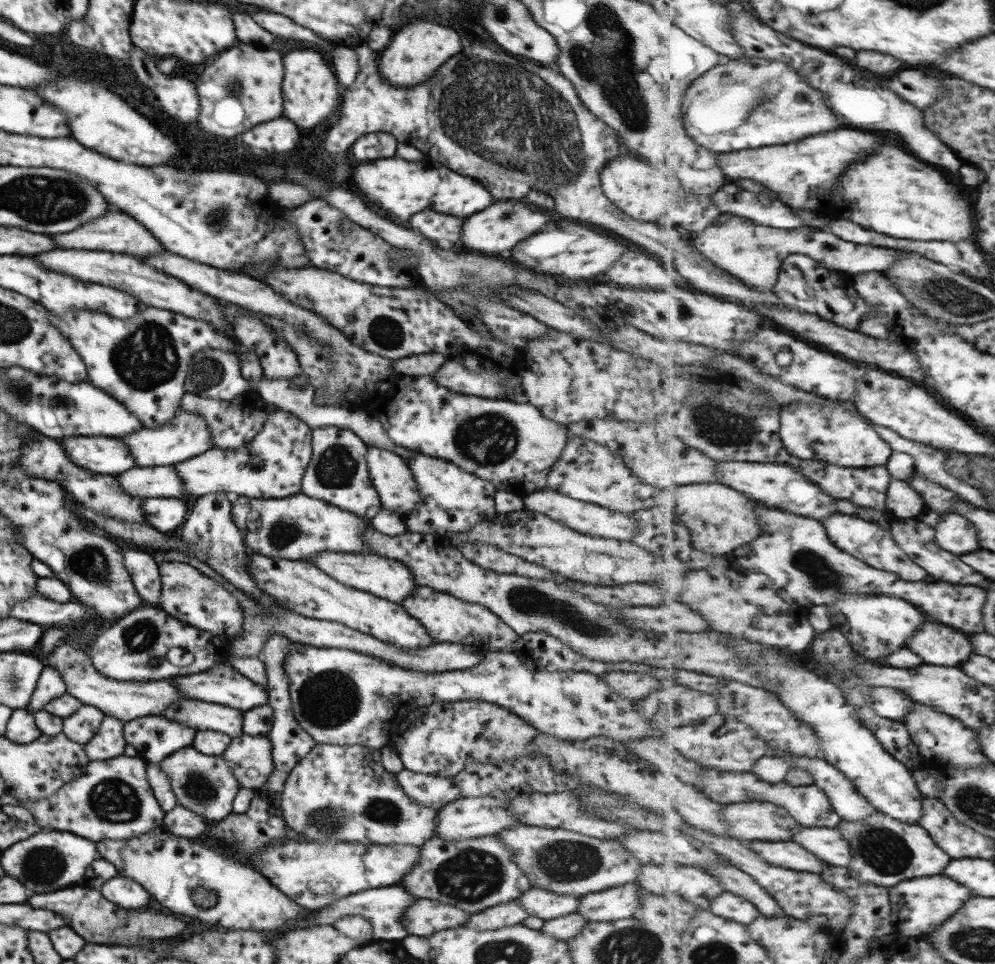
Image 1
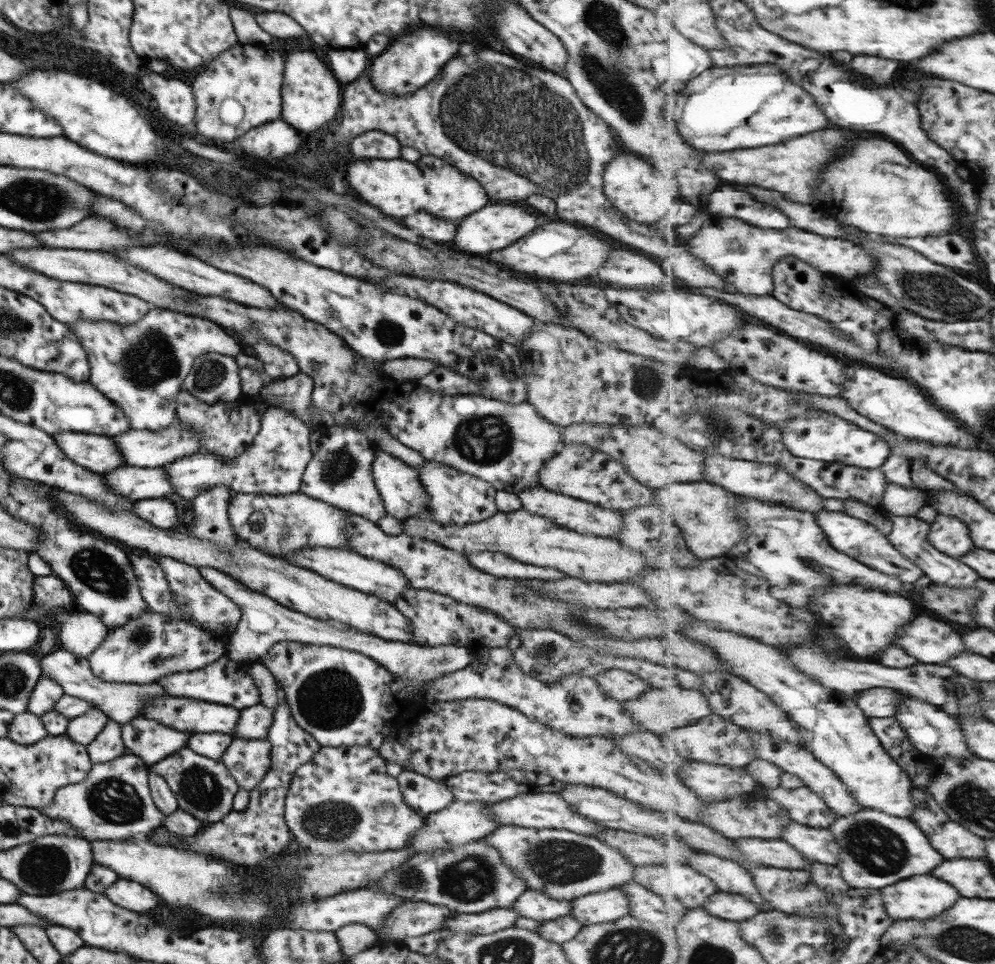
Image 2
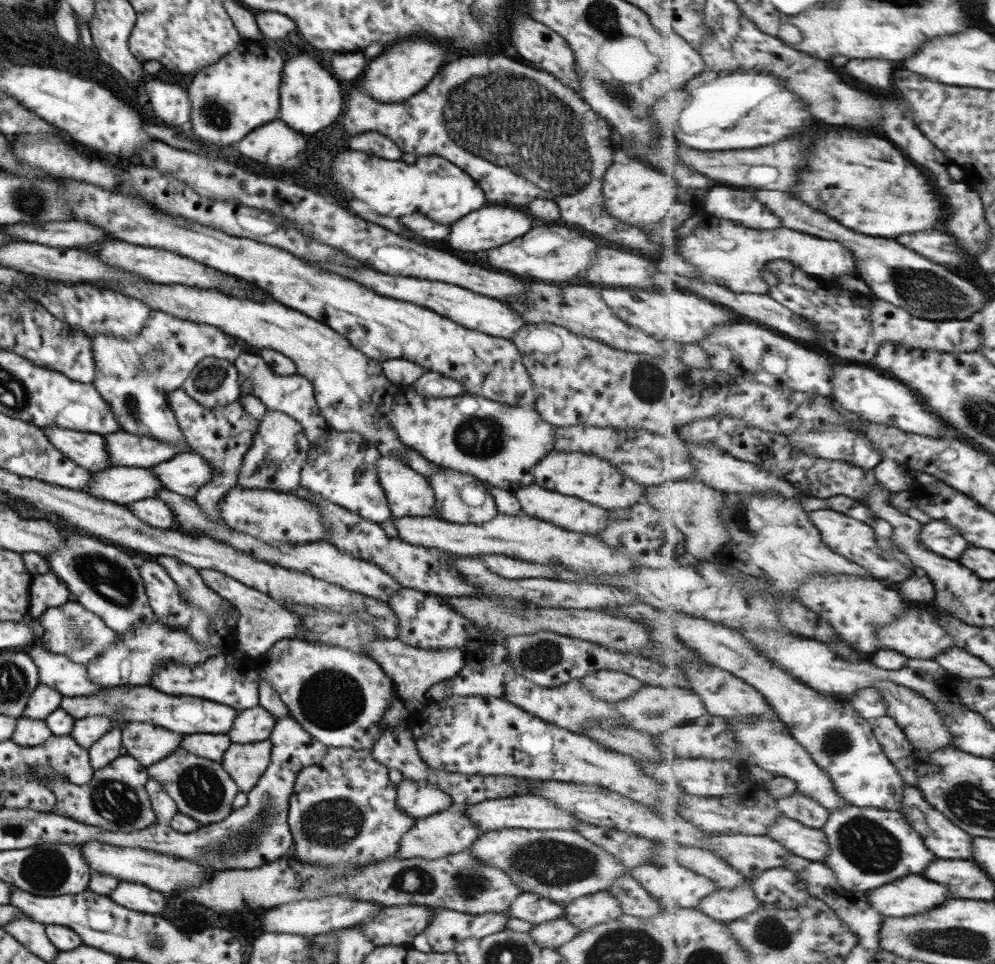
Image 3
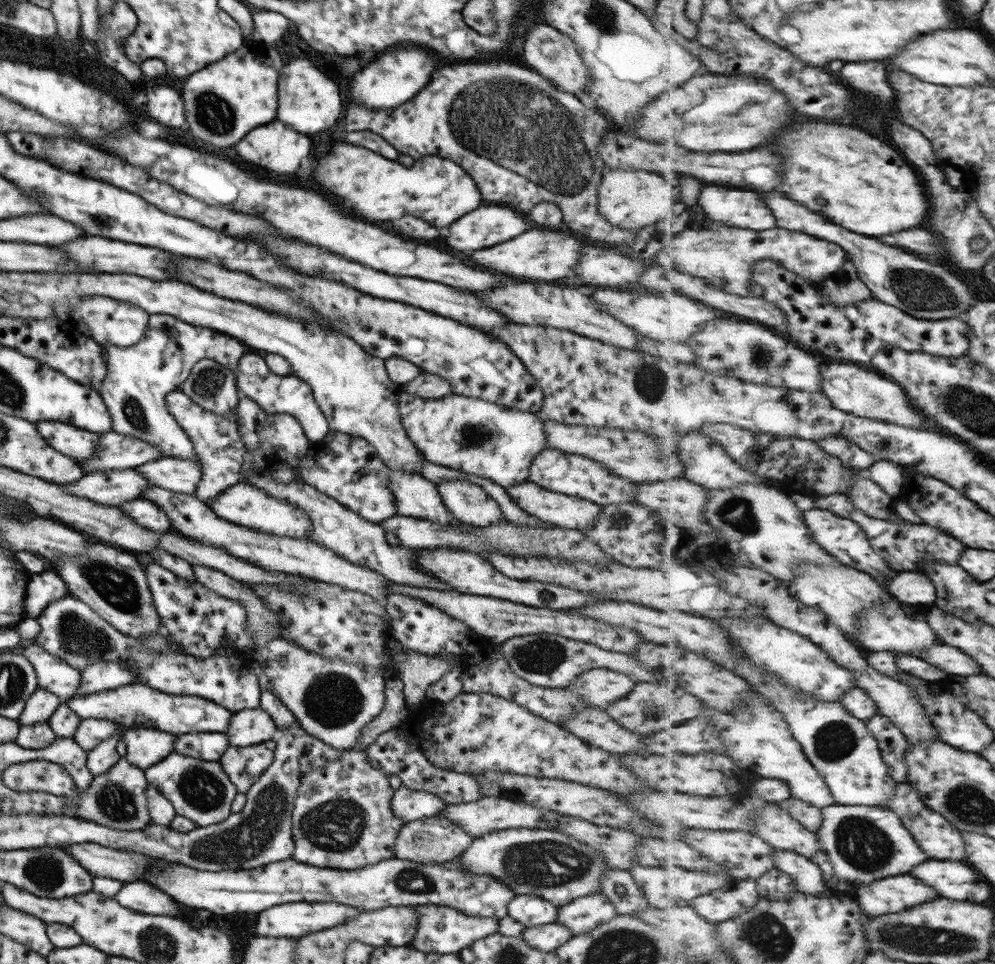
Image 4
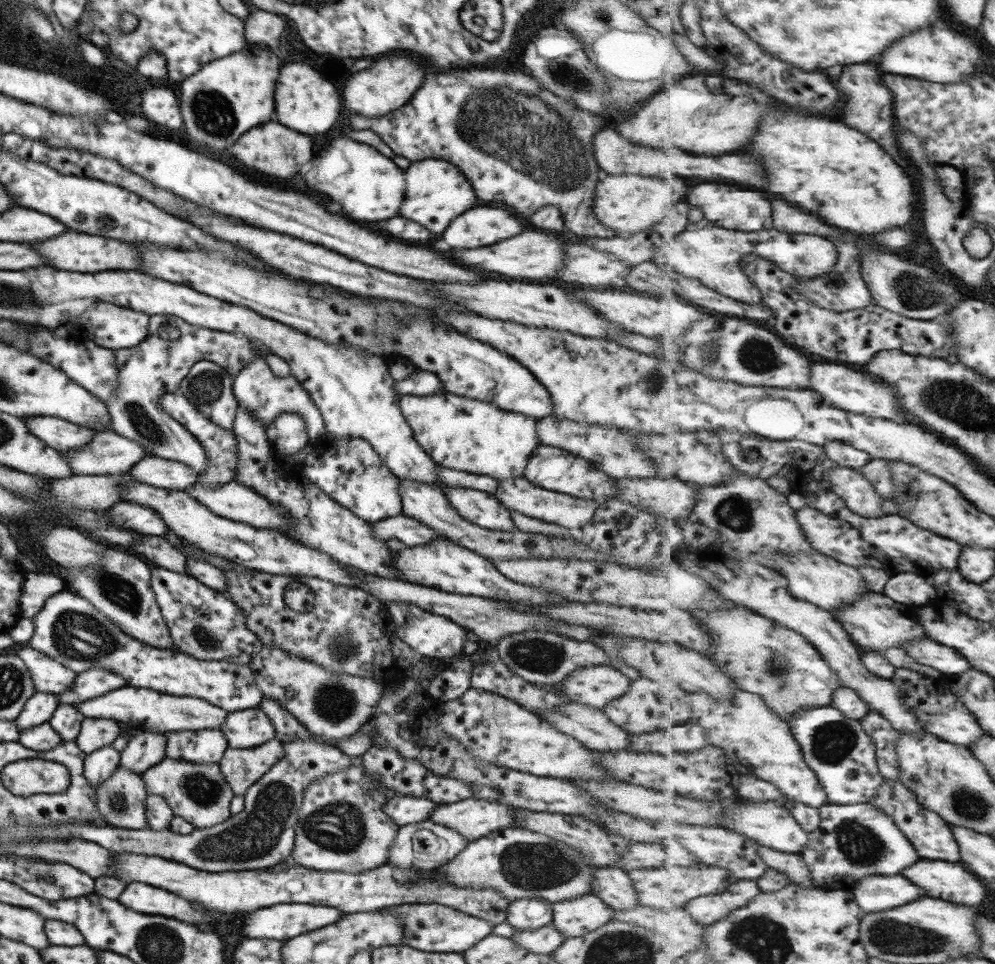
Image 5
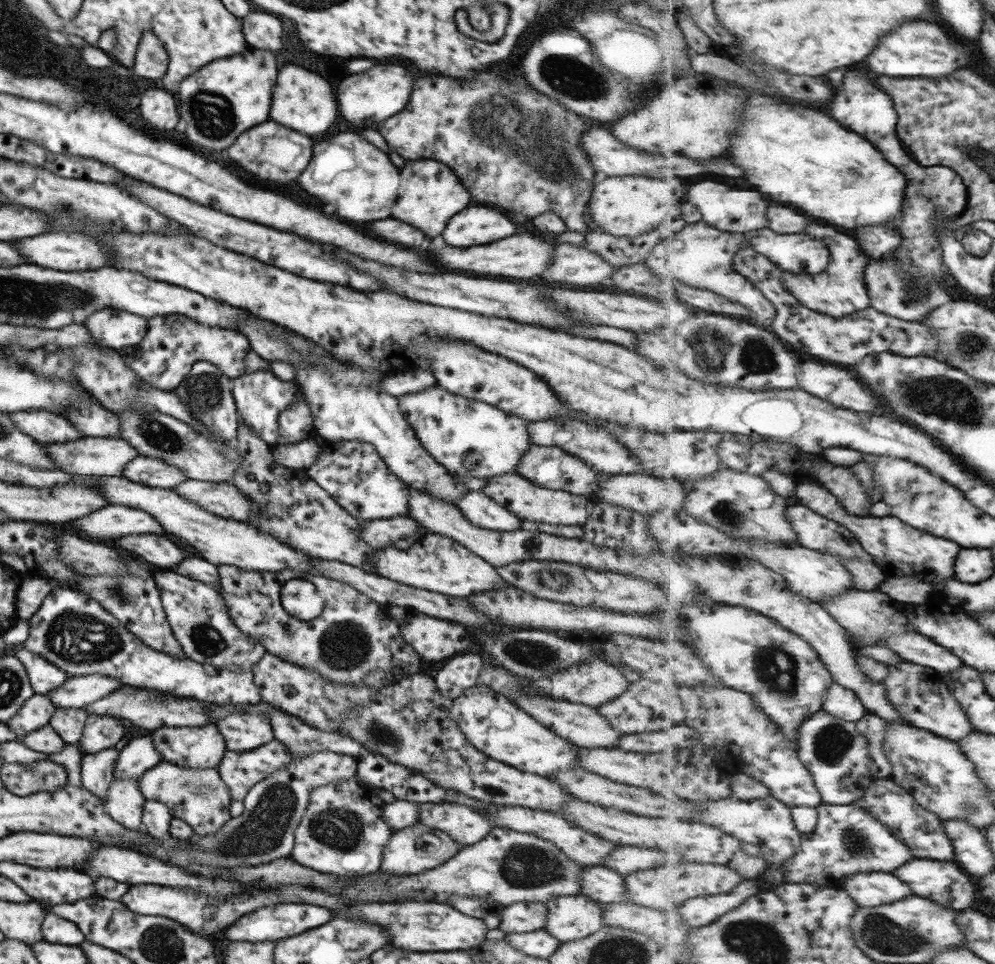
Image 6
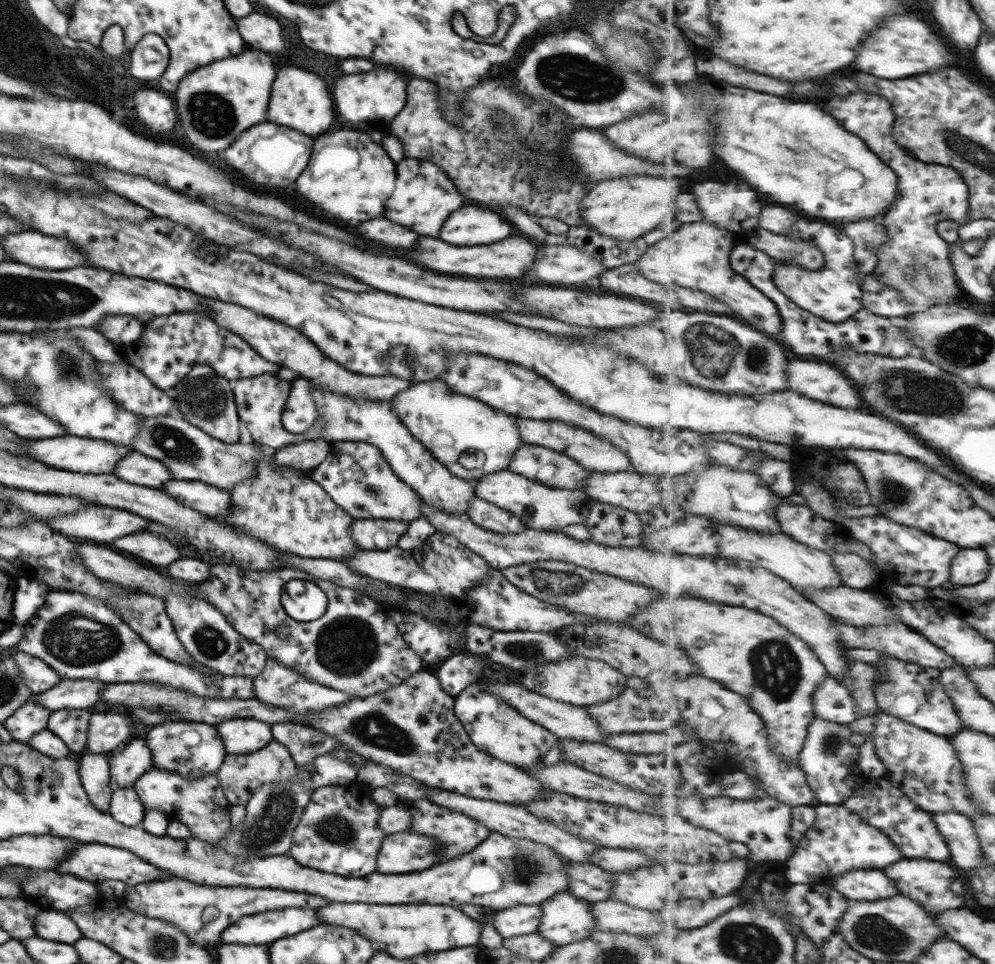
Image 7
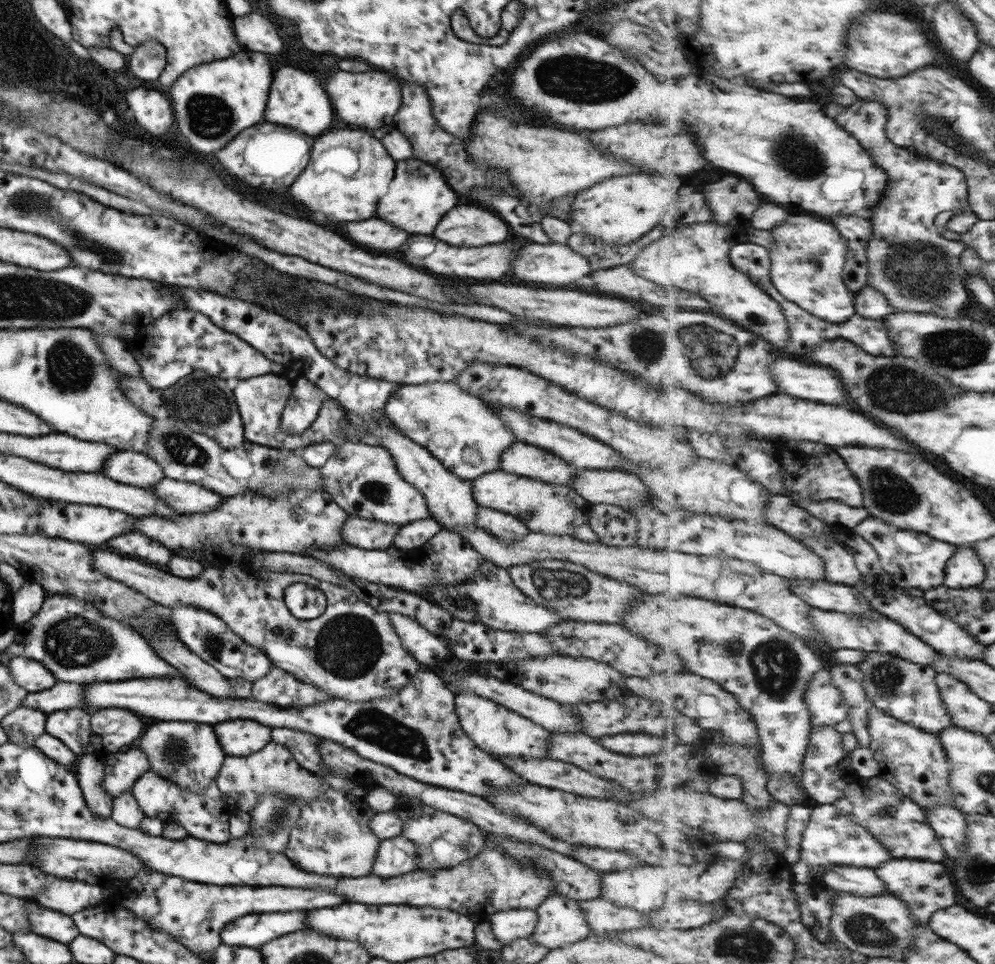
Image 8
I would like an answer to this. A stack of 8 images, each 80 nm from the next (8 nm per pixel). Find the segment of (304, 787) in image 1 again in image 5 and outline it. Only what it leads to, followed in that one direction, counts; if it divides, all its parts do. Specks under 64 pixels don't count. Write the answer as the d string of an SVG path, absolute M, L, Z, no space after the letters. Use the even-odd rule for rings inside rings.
M351 756L345 770L309 783L297 810L294 846L288 860L313 870L351 874L384 864L398 830L384 814L385 792L381 783L365 773L359 756Z

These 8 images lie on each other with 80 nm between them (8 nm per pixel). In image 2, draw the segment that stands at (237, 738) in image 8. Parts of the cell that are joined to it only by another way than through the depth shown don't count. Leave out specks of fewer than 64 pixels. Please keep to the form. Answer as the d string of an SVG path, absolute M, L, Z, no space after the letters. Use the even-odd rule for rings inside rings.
M261 704L250 706L239 711L239 720L232 736L245 740L263 740L272 723L272 709Z

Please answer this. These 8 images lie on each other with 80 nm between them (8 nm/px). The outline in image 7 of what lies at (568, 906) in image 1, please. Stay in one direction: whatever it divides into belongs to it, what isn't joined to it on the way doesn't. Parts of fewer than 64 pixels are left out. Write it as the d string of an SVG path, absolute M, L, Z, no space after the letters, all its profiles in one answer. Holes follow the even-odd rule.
M516 905L495 911L492 927L501 938L511 938L536 932L541 917L539 905Z

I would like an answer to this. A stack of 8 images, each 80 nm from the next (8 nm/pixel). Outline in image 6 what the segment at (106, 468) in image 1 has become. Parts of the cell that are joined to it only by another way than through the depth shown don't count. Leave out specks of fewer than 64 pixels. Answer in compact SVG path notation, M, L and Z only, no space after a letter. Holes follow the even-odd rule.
M26 410L7 414L13 427L38 443L64 443L82 436L62 416L46 410Z

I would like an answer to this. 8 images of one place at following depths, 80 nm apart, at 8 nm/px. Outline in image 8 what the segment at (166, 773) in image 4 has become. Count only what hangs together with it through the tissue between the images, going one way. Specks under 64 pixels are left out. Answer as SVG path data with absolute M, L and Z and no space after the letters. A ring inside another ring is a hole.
M148 771L137 778L129 792L145 817L155 817L165 823L177 824L185 830L188 837L214 844L224 844L231 839L227 822L230 816L229 808L225 805L215 780L209 783L207 789L201 789L199 793L191 793Z

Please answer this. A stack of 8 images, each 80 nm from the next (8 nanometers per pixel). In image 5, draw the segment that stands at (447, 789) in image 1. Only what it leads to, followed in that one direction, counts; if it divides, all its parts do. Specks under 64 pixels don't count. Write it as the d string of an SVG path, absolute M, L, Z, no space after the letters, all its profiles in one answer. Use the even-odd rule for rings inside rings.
M393 794L385 803L384 814L399 828L427 819L435 806L439 805L429 799Z

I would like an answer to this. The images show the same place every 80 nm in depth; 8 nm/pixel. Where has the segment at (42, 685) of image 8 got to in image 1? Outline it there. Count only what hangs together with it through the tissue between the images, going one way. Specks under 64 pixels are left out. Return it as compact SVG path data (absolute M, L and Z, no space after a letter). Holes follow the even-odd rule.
M60 642L53 647L51 656L41 656L43 665L54 668L60 674L66 693L80 700L82 704L98 708L104 715L112 716L121 722L133 718L159 714L173 700L181 700L181 694L169 684L170 679L149 681L117 681L101 676L91 664L85 650L71 647L71 644Z

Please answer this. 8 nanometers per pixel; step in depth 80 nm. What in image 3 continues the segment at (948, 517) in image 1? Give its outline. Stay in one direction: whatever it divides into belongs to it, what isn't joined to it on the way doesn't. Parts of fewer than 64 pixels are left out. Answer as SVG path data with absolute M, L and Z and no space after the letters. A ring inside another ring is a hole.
M931 522L924 524L920 530L919 540L933 552L951 558L951 560L959 560L961 554L969 548L969 542L959 536L959 532L945 524L945 522Z

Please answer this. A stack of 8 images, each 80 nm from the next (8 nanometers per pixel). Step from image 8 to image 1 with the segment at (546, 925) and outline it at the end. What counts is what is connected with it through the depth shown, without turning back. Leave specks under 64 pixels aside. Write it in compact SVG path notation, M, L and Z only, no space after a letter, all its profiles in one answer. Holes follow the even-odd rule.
M636 882L614 886L579 897L576 914L595 922L617 921L630 918L639 908Z

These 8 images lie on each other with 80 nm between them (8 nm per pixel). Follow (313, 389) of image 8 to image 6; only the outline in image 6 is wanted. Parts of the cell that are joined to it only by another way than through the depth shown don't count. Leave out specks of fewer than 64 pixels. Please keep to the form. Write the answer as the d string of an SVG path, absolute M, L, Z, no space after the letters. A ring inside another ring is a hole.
M300 387L297 402L287 406L278 414L277 433L281 445L296 443L314 435L312 416Z

